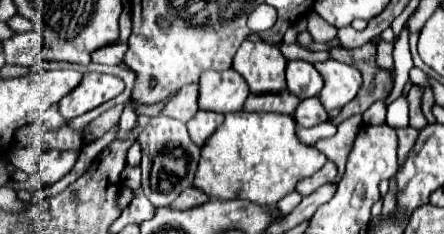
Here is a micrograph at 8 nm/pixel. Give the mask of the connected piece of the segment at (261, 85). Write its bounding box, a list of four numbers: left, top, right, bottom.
[232,40,286,94]

